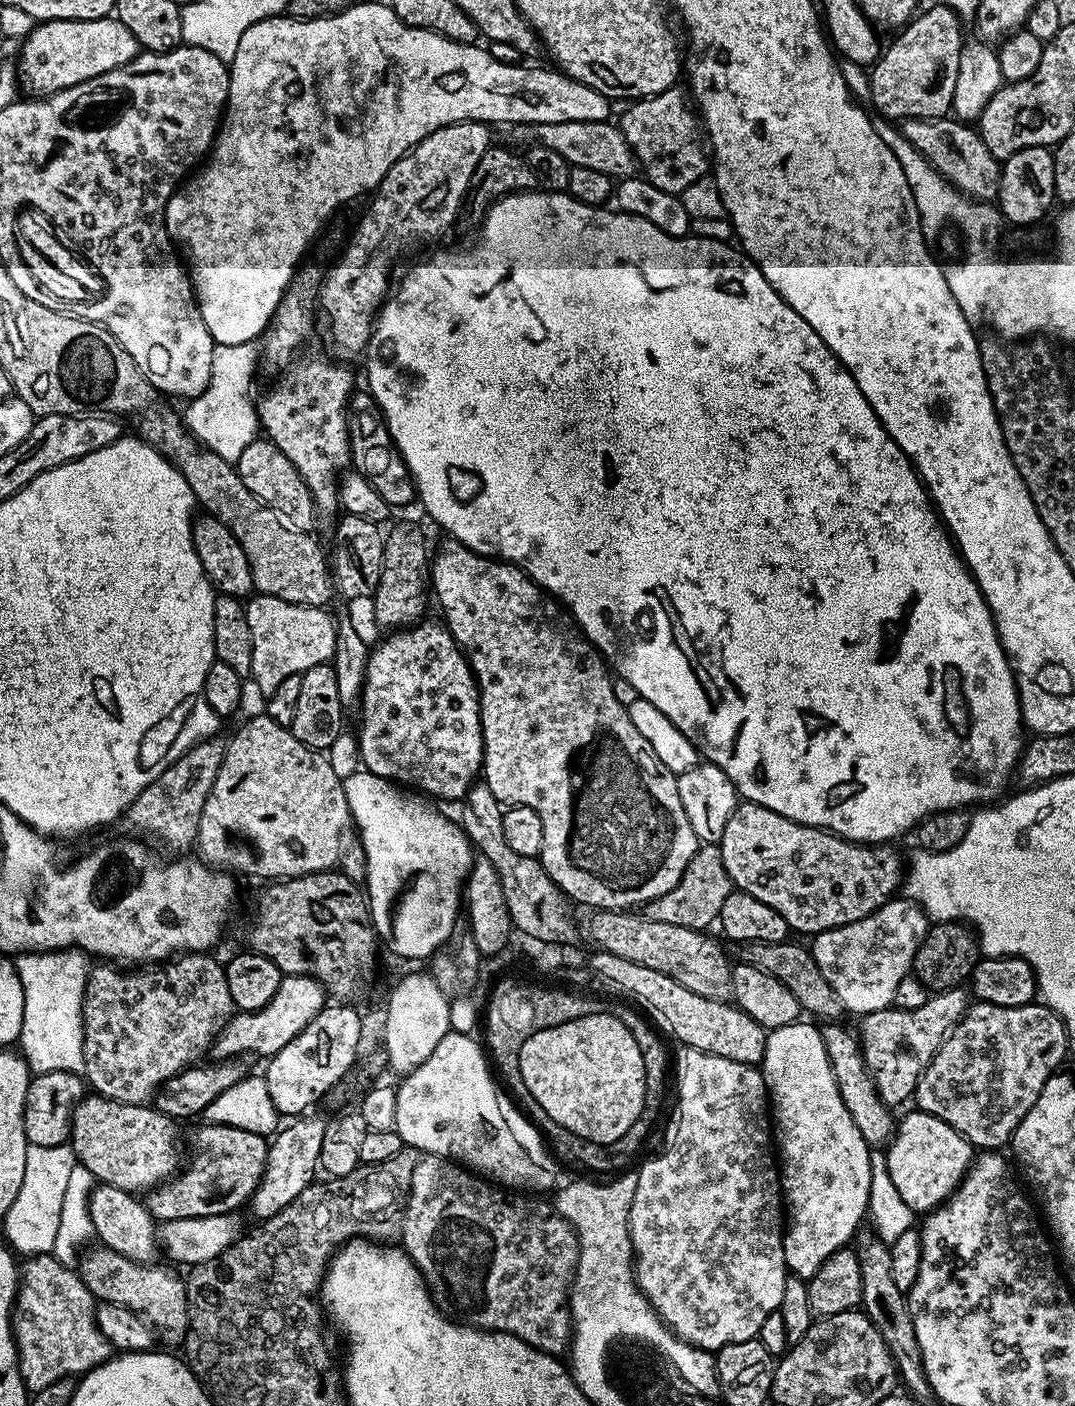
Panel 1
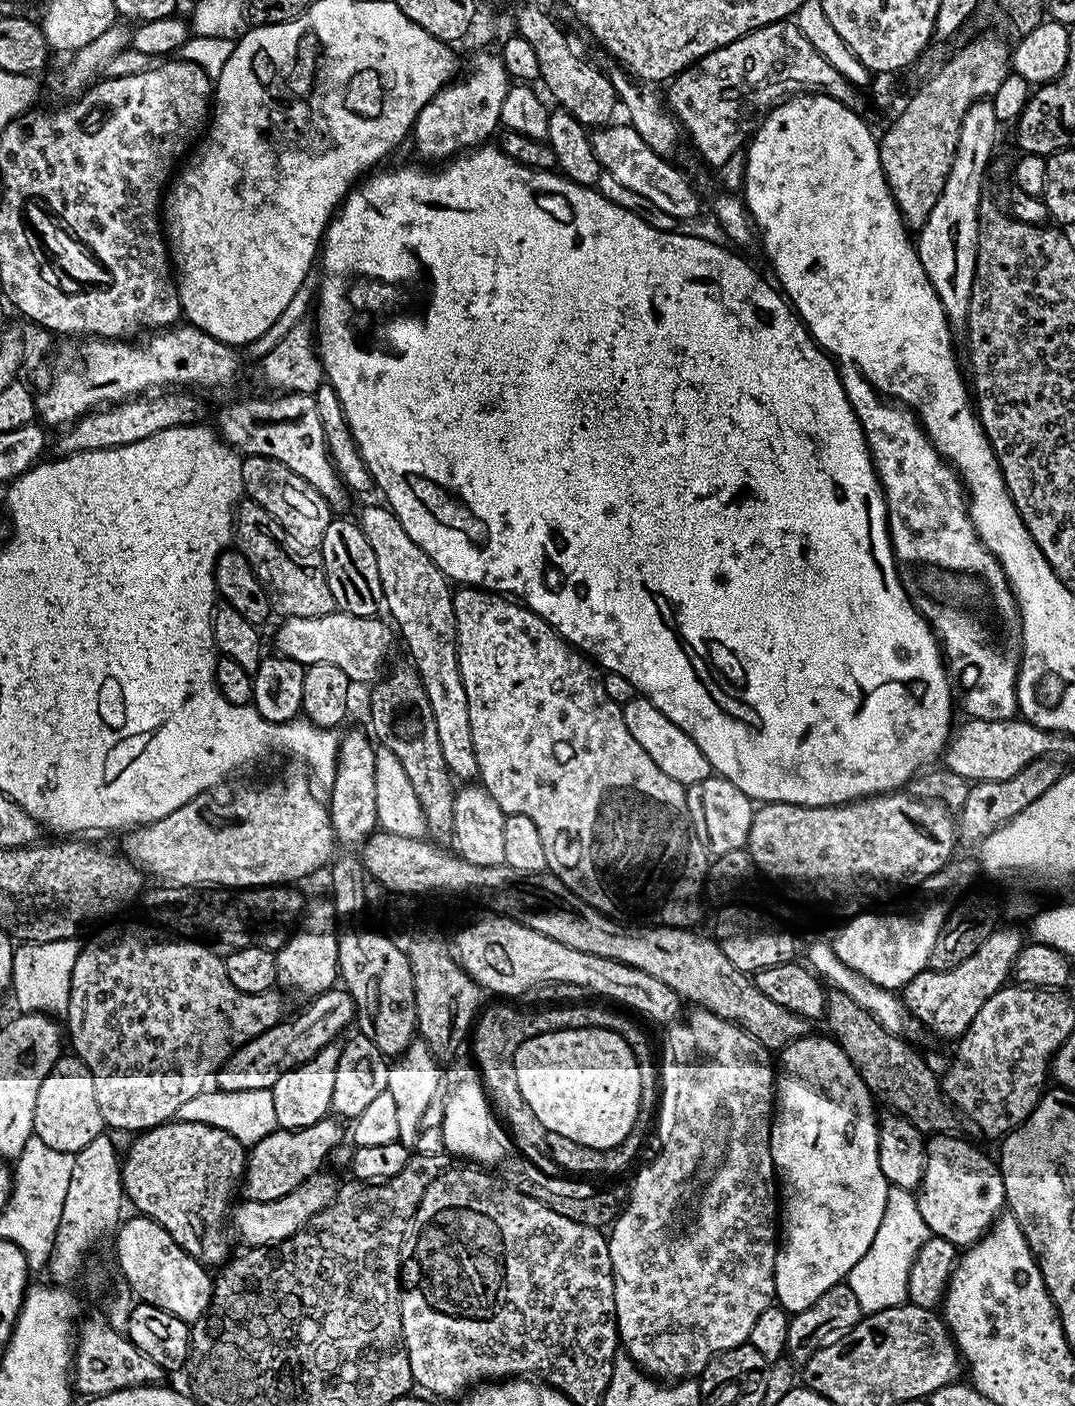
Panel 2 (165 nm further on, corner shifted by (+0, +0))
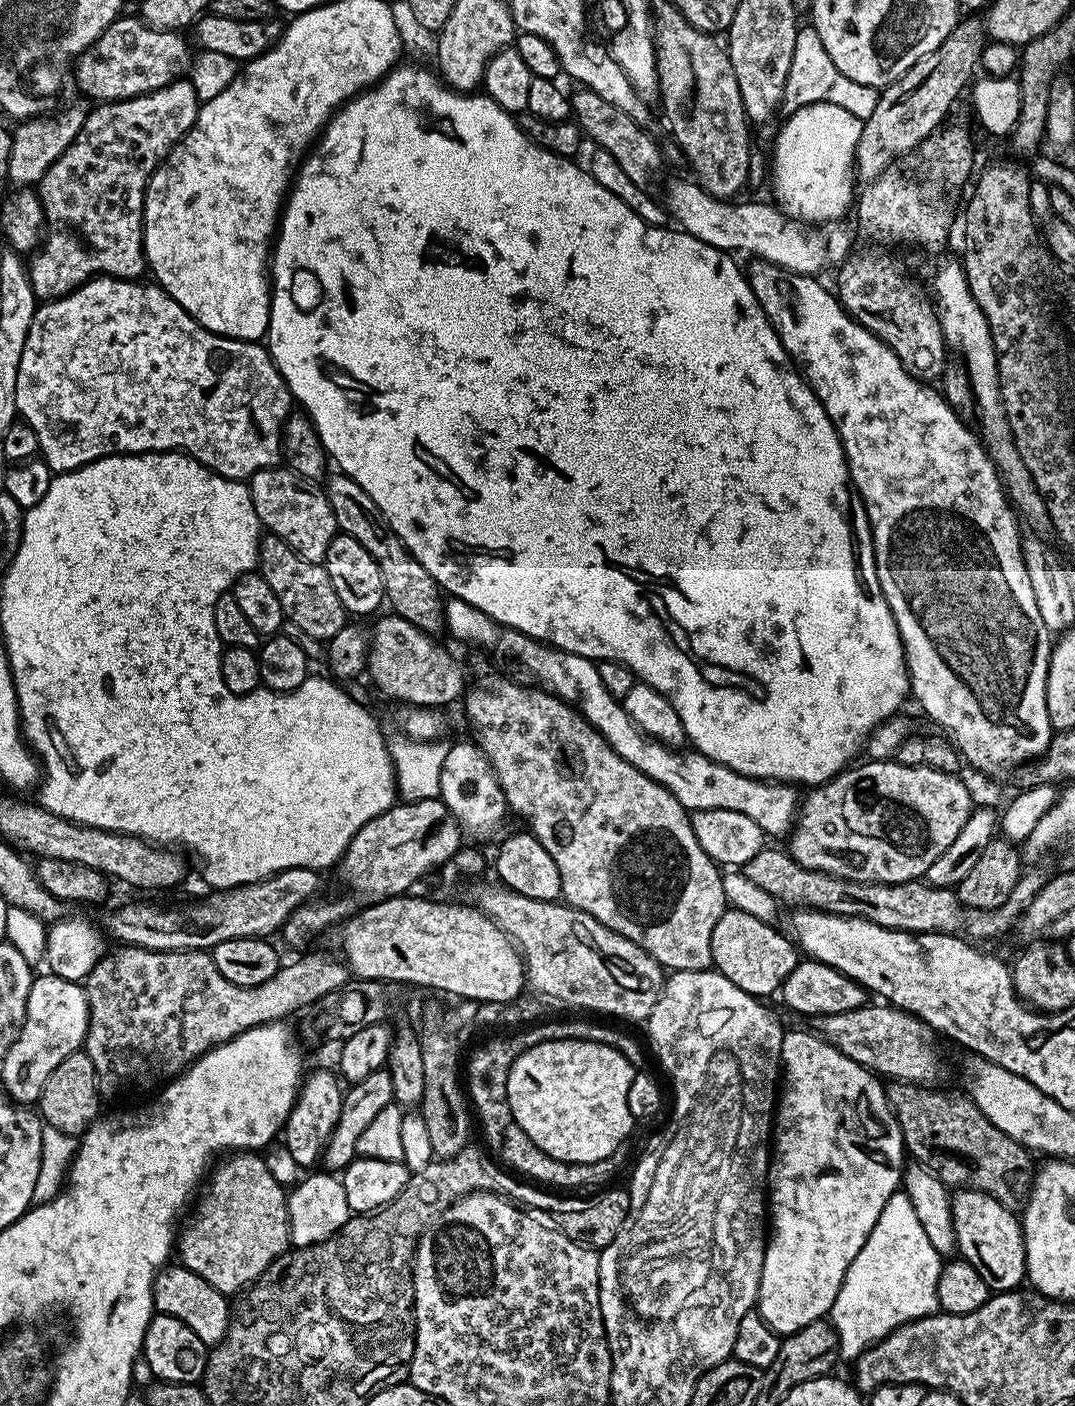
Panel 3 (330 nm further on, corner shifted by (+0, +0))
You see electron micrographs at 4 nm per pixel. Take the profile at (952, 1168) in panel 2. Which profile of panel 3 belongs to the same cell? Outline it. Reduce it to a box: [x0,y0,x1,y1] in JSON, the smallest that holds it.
[952,1190,1026,1293]

